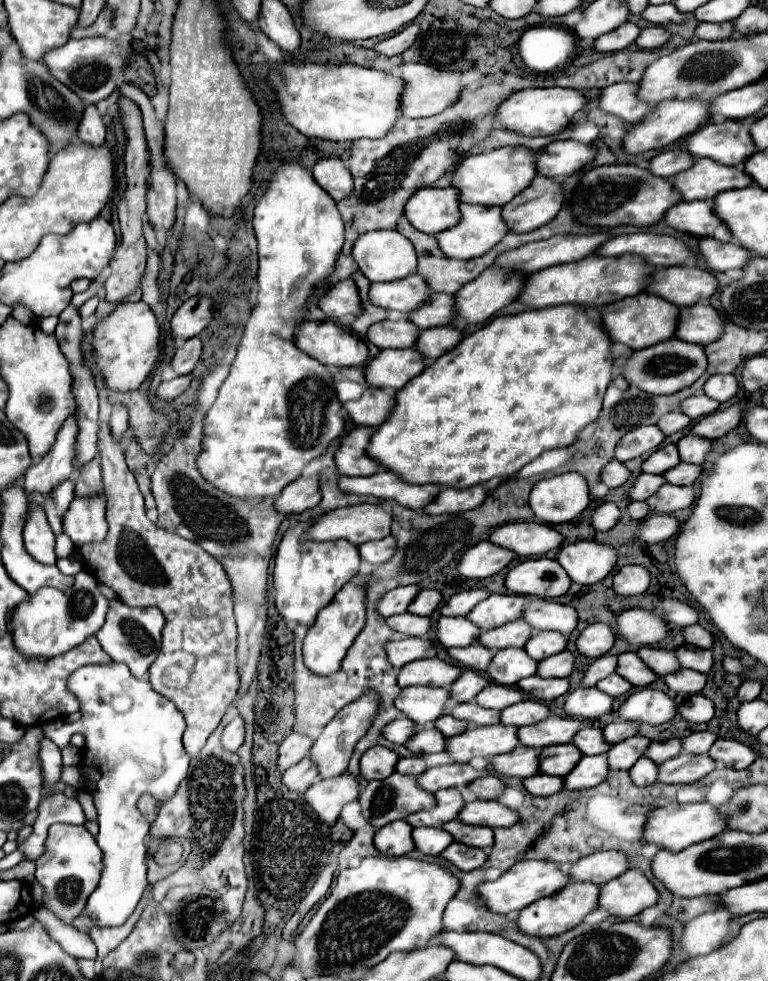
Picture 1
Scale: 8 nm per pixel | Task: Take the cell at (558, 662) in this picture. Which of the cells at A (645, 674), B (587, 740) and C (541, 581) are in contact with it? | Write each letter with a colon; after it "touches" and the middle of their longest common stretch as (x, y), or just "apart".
A: apart
B: apart
C: apart

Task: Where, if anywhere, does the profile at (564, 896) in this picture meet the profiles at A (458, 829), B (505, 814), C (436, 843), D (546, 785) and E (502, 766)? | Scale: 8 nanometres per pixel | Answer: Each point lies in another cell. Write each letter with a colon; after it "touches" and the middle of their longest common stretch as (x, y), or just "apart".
A: apart
B: apart
C: apart
D: apart
E: apart

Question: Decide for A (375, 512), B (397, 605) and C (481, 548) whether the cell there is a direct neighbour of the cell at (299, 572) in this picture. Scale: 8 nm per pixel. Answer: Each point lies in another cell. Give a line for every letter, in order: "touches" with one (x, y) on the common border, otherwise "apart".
A: touches (325, 540)
B: apart
C: apart

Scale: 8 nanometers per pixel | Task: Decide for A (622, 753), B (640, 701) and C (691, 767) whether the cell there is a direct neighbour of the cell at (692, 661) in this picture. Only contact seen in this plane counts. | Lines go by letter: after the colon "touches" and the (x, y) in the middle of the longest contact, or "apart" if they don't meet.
A: apart
B: apart
C: apart

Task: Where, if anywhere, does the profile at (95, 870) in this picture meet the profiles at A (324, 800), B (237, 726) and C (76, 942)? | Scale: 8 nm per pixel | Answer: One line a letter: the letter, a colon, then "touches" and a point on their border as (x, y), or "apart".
A: apart
B: apart
C: touches (55, 916)

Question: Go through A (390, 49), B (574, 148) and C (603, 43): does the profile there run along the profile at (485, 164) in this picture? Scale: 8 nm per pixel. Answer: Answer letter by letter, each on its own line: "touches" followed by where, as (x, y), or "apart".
A: apart
B: touches (536, 163)
C: apart

